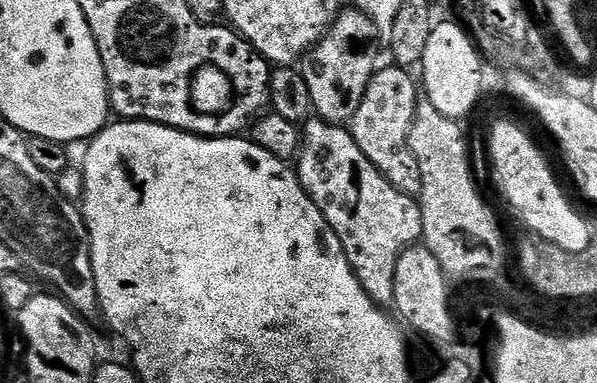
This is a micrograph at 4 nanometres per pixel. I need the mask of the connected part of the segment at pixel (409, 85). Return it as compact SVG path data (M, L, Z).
M378 67L371 82L367 82L367 94L363 94L363 102L347 127L355 138L355 146L367 154L367 162L371 162L397 192L417 198L421 194L423 178L419 174L419 162L415 162L415 154L409 149L409 135L419 99L419 84L414 77L414 81L409 77L412 75L406 69L388 67Z

